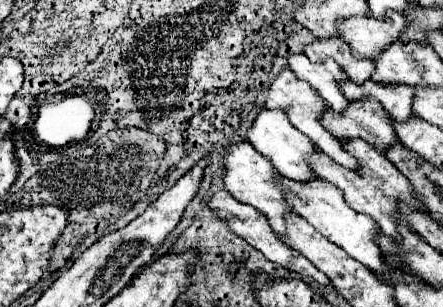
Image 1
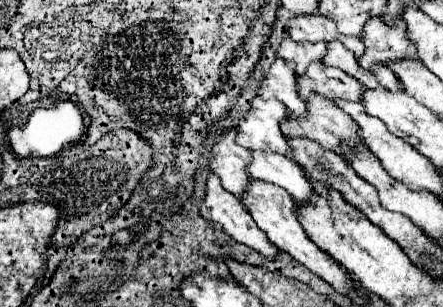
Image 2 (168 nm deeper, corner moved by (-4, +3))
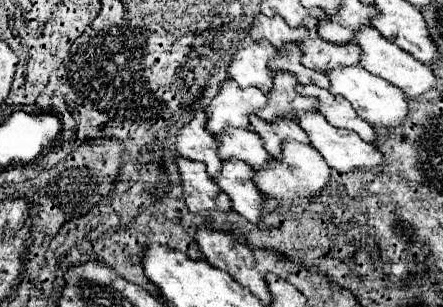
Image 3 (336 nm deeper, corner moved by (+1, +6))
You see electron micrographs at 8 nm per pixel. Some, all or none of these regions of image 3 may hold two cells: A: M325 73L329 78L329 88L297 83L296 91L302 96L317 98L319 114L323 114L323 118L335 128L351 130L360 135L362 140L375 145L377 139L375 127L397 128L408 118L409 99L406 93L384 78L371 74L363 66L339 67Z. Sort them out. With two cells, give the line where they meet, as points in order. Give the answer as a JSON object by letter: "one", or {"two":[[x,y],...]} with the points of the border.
{"A":{"two":[[326,89],[334,94],[342,95],[360,117],[375,126]]}}

